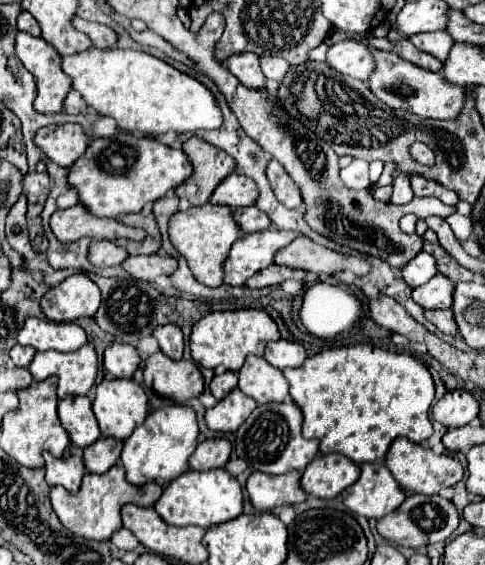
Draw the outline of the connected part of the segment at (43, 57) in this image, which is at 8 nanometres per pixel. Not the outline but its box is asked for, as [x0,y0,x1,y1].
[16,34,70,114]

